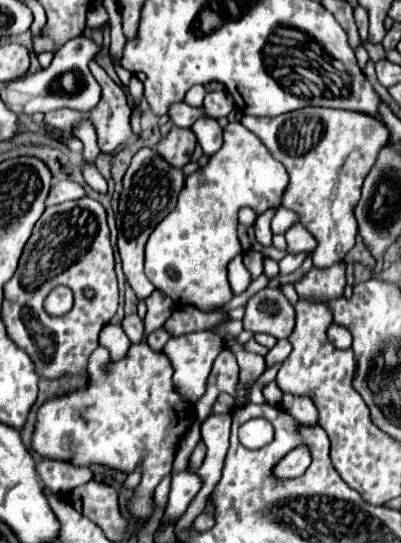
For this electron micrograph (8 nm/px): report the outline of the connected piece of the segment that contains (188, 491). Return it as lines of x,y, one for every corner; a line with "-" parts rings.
183,471
183,473
177,473
173,475
171,479
171,493
169,493
169,503
167,503
167,509
163,513
163,519
161,519
161,525
167,527
167,525
173,525
189,507
191,499
199,493
199,489
203,487
203,479
195,473
189,473
189,471

